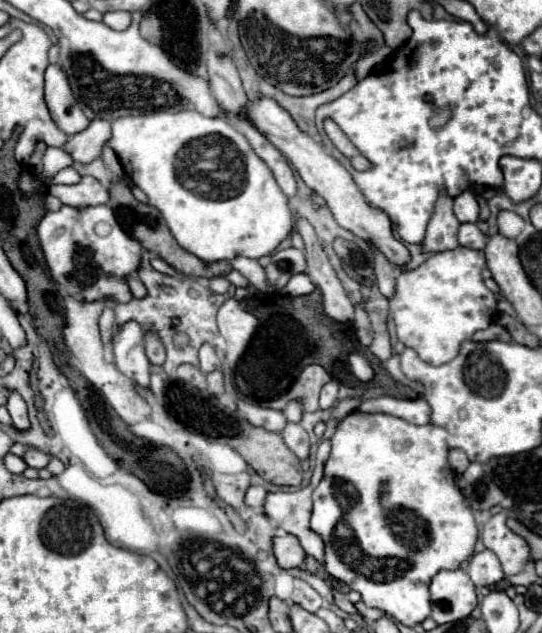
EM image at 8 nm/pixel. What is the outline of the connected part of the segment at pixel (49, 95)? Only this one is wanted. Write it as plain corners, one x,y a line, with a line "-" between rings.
48,65
44,79
46,79
46,103
50,107
54,123
66,135
80,133
80,129
86,129
88,117
84,117
80,105
76,103
64,71
58,65

